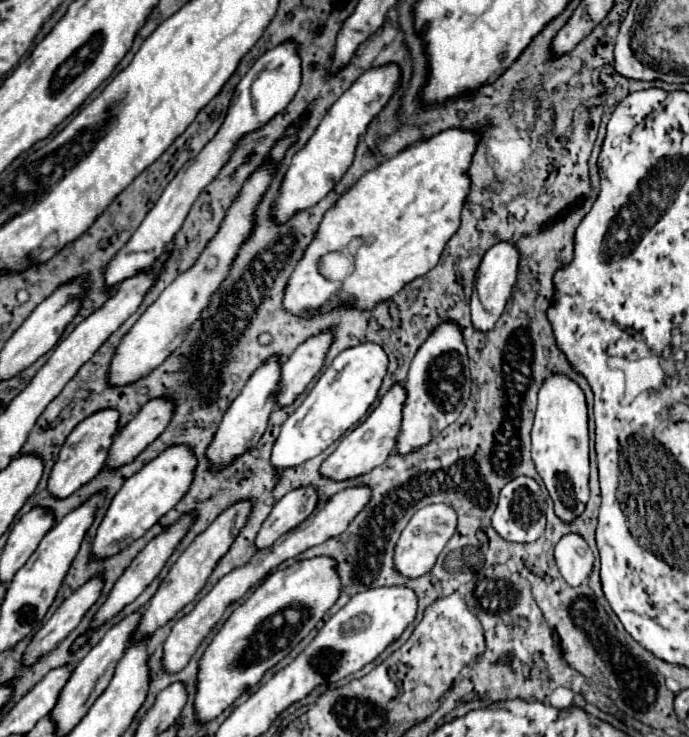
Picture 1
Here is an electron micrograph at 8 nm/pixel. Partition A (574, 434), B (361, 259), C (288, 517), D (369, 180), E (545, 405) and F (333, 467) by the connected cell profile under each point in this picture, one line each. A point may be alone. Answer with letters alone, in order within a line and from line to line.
A E
B D
C
F

